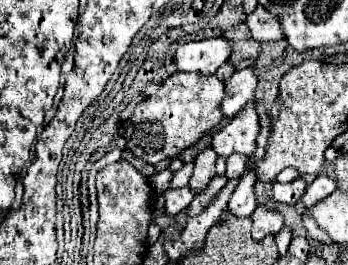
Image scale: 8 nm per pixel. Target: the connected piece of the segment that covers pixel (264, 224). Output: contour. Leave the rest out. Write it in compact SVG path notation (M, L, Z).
M257 205L257 209L251 215L253 219L253 239L261 241L269 233L279 233L283 227L283 215L267 205Z

